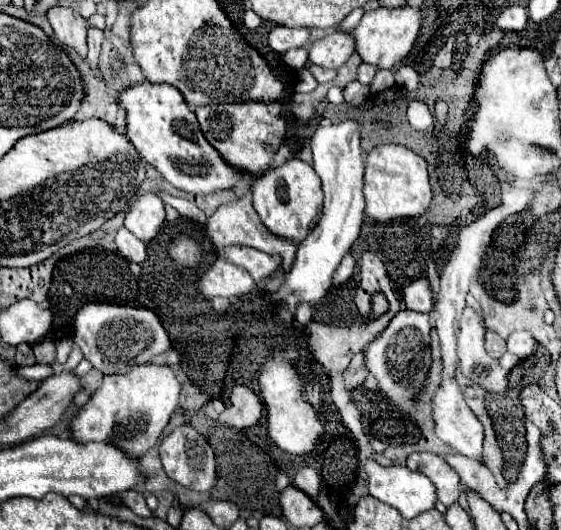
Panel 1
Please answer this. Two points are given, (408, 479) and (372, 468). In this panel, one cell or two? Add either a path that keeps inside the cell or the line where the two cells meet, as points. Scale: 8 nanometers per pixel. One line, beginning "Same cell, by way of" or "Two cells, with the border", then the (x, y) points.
Same cell, by way of (390, 474)

